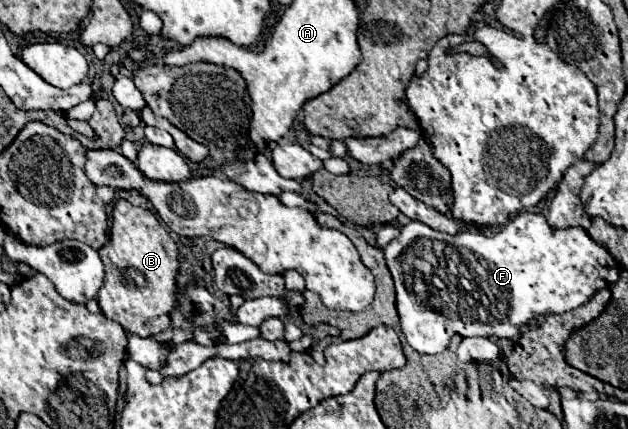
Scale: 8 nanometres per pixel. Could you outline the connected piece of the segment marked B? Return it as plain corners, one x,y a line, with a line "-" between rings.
117,200
113,208
113,224
109,244
99,250
105,264
105,284
99,290
97,302
101,312
119,322
125,332
141,338
165,332
171,326
171,314
177,306
175,278
179,270
177,244
159,224
153,212
133,206
127,200

